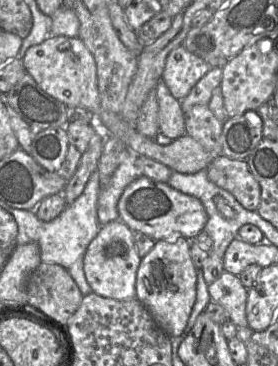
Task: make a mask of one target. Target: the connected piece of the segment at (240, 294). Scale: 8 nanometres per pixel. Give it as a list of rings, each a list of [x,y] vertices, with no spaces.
[[[224,271],[213,283],[208,285],[212,302],[221,305],[228,318],[239,329],[249,329],[246,317],[248,289],[243,286],[239,276]]]

